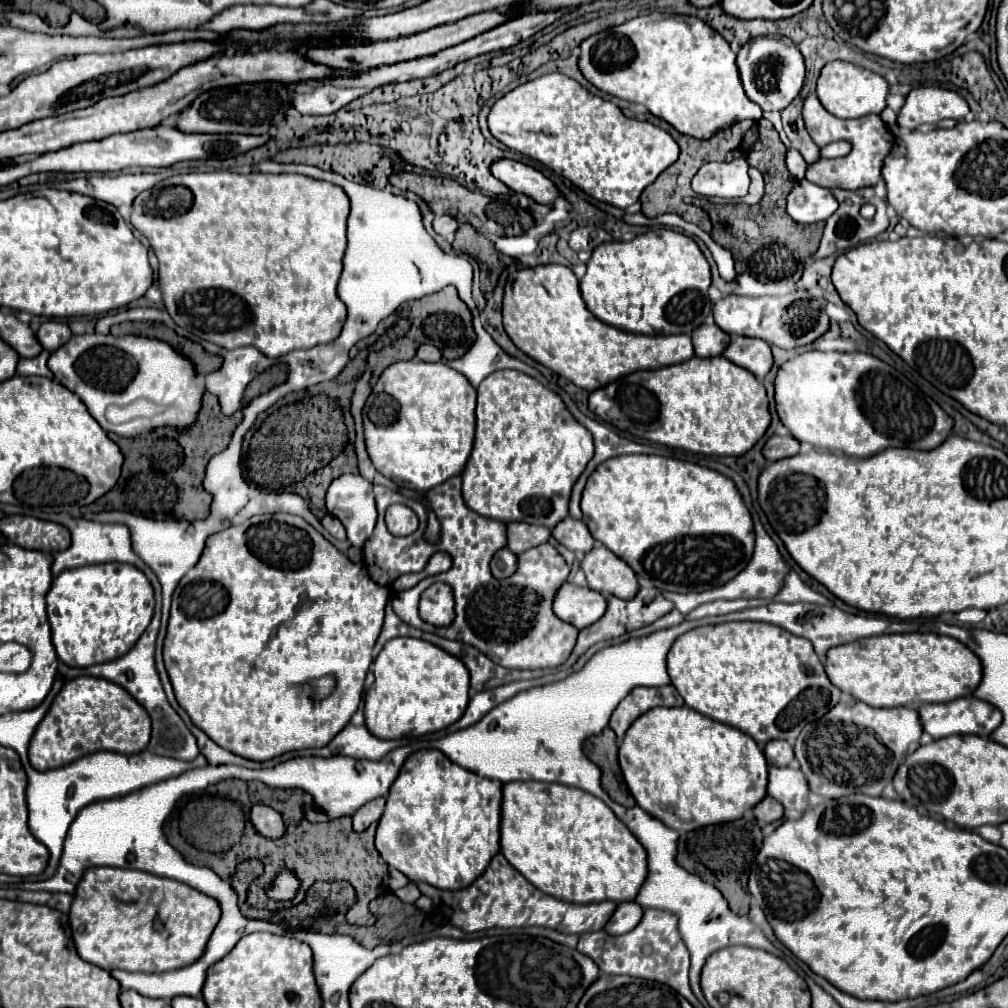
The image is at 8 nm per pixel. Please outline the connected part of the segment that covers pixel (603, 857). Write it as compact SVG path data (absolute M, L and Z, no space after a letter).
M538 781L506 783L502 795L504 795L502 825L500 825L502 853L534 887L562 901L624 903L636 899L636 893L640 891L640 887L648 877L648 853L604 801L576 787Z

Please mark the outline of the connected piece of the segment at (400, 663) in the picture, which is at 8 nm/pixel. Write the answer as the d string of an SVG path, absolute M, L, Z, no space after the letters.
M398 637L396 641L388 641L380 655L374 661L374 685L366 693L364 717L366 727L372 735L380 739L418 738L424 733L434 733L446 729L454 721L458 721L468 707L468 689L470 689L470 673L462 665L458 657L452 657L444 649L414 637Z

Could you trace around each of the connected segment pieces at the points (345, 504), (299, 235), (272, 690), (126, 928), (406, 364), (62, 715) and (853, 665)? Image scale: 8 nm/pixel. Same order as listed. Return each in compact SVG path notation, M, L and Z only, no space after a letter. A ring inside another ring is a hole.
M352 473L334 479L326 493L326 507L346 527L348 541L362 549L376 525L372 483Z
M216 171L216 173L190 173L190 175L174 175L170 179L164 179L160 185L140 193L134 203L132 211L132 225L146 235L150 245L156 251L160 269L160 289L164 295L166 311L172 315L172 319L192 331L196 337L212 341L224 349L238 349L244 345L252 345L260 349L266 357L278 359L294 349L308 349L320 343L332 343L346 321L346 305L340 301L336 287L342 273L342 257L346 251L346 221L350 215L350 199L344 193L342 187L324 183L318 179L310 179L306 175L264 175L264 173L250 173L250 175L238 175L228 171Z
M256 515L248 519L248 523L242 525L232 525L206 541L206 549L196 563L196 567L180 581L180 585L174 591L172 597L172 611L170 611L170 621L168 621L168 635L164 639L164 663L166 671L170 675L174 693L178 703L186 709L194 725L204 729L220 747L254 759L254 761L268 761L276 755L288 753L288 751L298 751L298 749L308 749L308 747L324 747L328 741L332 741L350 721L350 717L356 713L364 689L364 679L368 673L368 667L372 663L372 649L374 643L380 635L382 621L384 621L384 607L390 595L388 585L378 585L372 581L368 575L366 567L352 563L348 555L338 551L330 541L326 541L312 525L308 525L302 517L296 515ZM328 673L334 673L338 679L336 693L332 697L326 697L324 701L308 701L310 689L306 689L306 683L312 679L320 679Z
M92 867L84 873L76 887L74 903L70 907L70 927L76 951L88 963L94 963L106 971L142 971L142 973L164 973L176 971L196 963L210 941L212 931L220 921L220 903L204 895L190 885L174 879L150 875L134 869L114 869L114 867Z
M398 361L380 375L362 413L368 455L384 477L426 493L466 467L474 445L474 411L476 389L462 373L444 363Z
M76 677L72 681L68 681L62 691L56 695L56 699L52 701L46 717L40 721L40 725L36 727L36 733L30 741L30 763L34 769L40 771L48 771L48 769L56 769L60 765L72 763L76 759L80 759L82 755L88 753L96 753L100 749L112 749L116 753L140 753L146 749L148 741L150 741L150 717L146 713L146 709L136 703L136 699L120 685L112 683L112 681L104 681L102 677Z
M940 633L883 634L854 641L852 645L840 645L826 655L826 673L830 681L852 697L868 703L870 707L900 707L912 701L920 703L944 703L966 695L972 695L982 681L980 659L960 641Z

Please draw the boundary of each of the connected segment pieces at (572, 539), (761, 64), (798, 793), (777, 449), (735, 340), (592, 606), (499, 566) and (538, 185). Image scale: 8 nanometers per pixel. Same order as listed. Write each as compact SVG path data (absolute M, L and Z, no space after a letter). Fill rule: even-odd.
M566 517L556 525L552 535L570 551L582 551L588 553L594 547L594 537L590 535L588 527L584 521L578 521L574 517Z
M754 37L748 41L738 53L736 59L742 85L750 101L762 107L762 111L782 111L790 105L790 101L800 93L804 83L804 59L798 51L796 43L788 37L772 39L772 37Z
M770 767L768 795L784 805L804 813L808 809L808 783L798 767Z
M774 435L774 437L770 437L770 439L766 441L766 445L764 445L764 449L762 449L764 457L770 459L770 461L794 457L794 455L798 455L798 451L800 451L800 441L794 439L792 435L784 435L784 437Z
M732 337L732 343L724 351L724 355L736 365L754 373L760 381L770 373L774 365L772 349L766 341L750 339L750 337Z
M564 583L554 601L556 615L578 629L594 625L606 613L606 597L590 587L574 587Z
M506 547L500 549L492 561L490 561L490 567L492 567L492 575L502 579L502 577L510 577L514 571L516 571L516 555L512 555Z
M500 157L490 165L490 171L494 177L498 177L504 185L508 185L516 193L524 193L532 197L536 203L550 205L558 193L556 185L544 177L540 171L536 171L530 165L524 165L516 159Z

